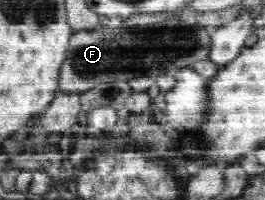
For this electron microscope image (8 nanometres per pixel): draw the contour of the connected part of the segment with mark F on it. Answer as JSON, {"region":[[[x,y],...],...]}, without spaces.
{"region":[[[175,19],[172,22],[139,27],[117,24],[73,32],[60,70],[59,90],[79,93],[115,79],[127,81],[137,76],[158,77],[169,73],[173,68],[191,67],[193,62],[207,59],[209,31],[210,28],[197,23],[186,24]]]}

